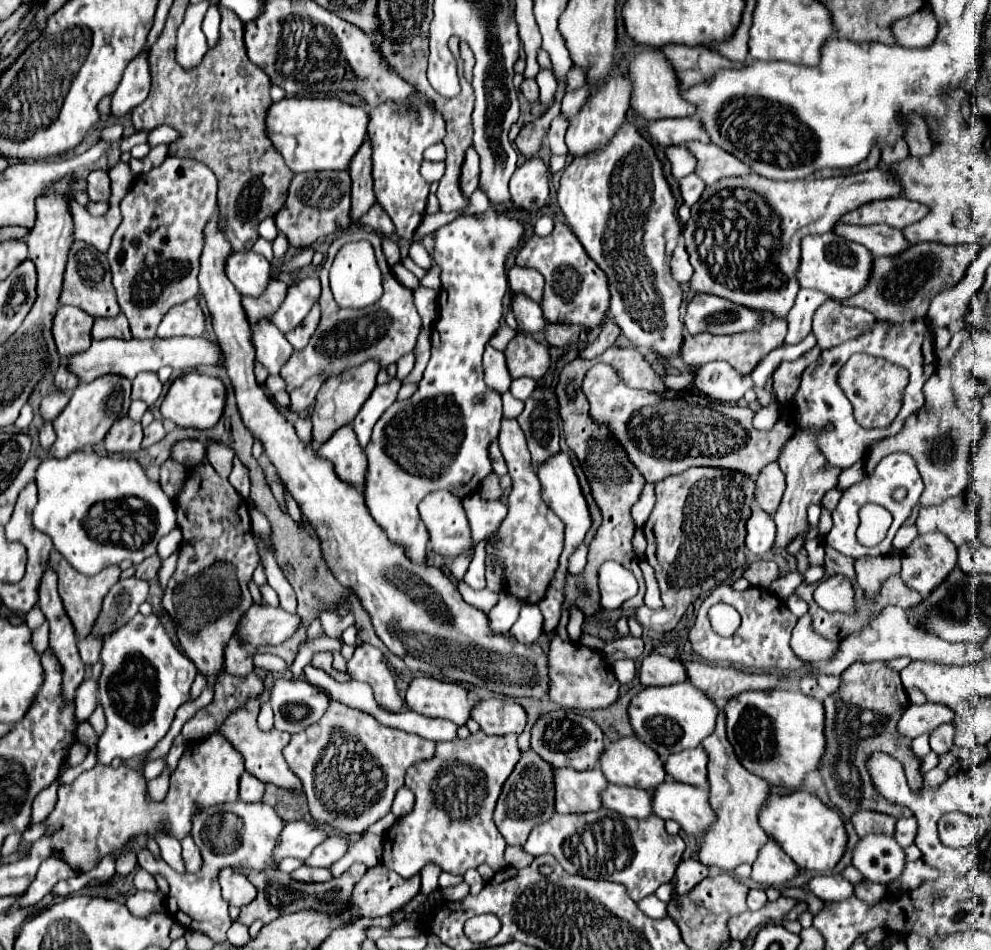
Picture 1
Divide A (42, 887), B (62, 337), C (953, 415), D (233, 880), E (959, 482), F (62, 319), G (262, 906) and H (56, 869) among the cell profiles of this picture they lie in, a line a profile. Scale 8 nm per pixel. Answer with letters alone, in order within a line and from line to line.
A H
B F
C E
D
G

